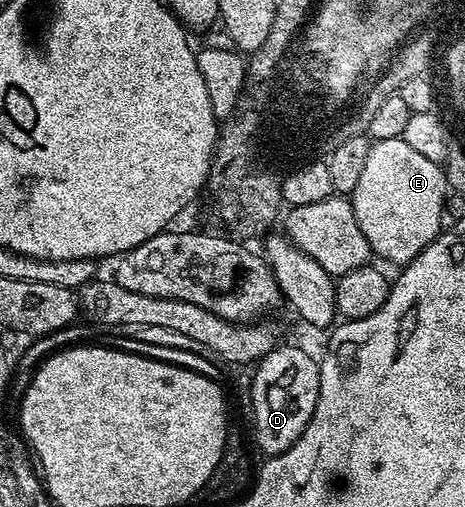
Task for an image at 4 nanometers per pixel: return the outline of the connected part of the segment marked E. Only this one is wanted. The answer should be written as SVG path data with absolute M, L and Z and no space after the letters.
M387 138L375 140L369 145L367 162L363 165L363 174L359 177L359 186L351 193L351 203L355 210L355 222L367 238L370 253L374 257L382 256L396 266L410 264L419 253L443 231L441 215L445 212L445 192L447 185L442 165L423 158L416 150L411 150L405 140Z

